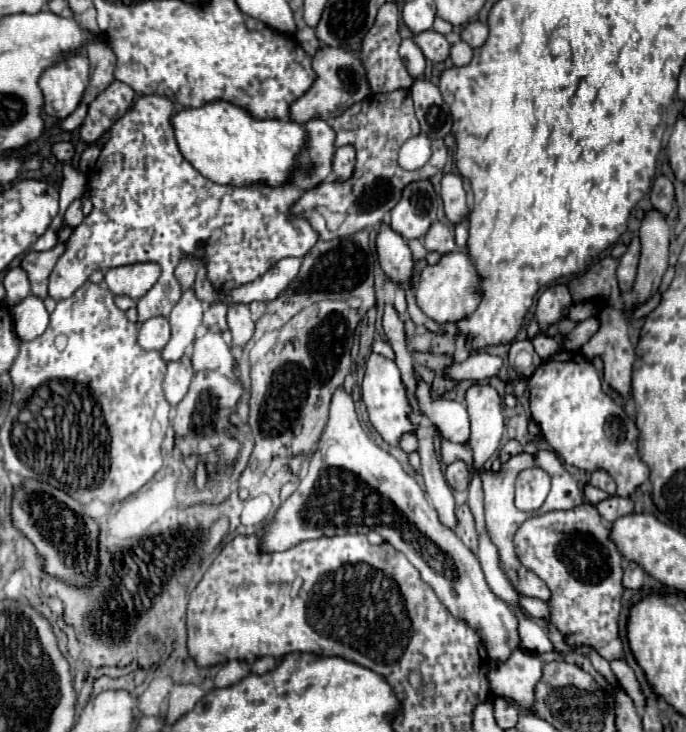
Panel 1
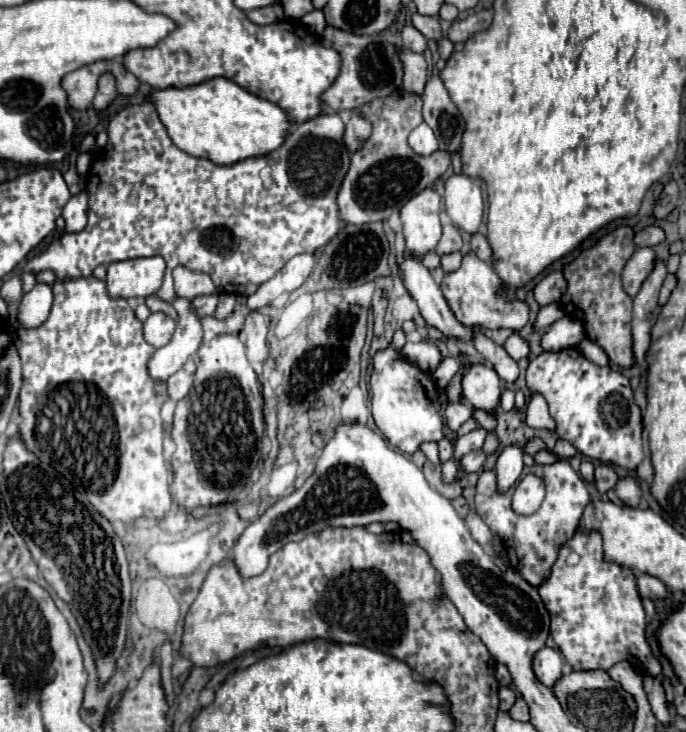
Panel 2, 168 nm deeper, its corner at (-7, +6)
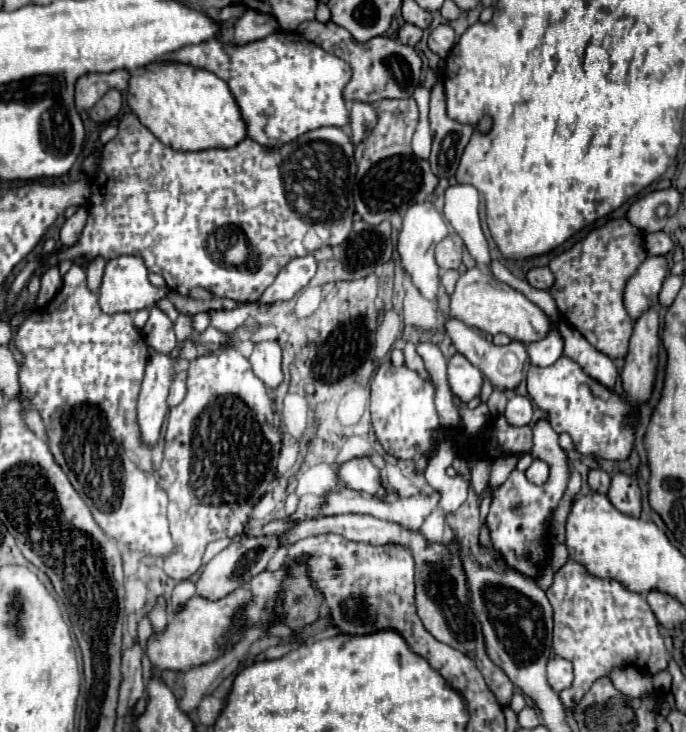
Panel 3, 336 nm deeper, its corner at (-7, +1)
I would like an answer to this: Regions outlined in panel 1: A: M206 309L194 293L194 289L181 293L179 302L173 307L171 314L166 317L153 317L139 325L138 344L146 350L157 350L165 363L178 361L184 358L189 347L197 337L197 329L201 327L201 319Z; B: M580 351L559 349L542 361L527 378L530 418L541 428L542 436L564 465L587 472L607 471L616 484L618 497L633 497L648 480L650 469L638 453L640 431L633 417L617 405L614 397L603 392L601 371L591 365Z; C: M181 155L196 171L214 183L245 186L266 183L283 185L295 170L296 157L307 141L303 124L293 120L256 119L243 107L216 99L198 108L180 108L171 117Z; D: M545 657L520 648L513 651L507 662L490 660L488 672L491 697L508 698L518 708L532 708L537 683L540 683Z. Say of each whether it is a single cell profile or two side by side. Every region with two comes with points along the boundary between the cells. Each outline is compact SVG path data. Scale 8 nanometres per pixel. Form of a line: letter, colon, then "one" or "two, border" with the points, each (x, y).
A: two, border (168, 318), (170, 335), (159, 351)
B: one
C: one
D: one

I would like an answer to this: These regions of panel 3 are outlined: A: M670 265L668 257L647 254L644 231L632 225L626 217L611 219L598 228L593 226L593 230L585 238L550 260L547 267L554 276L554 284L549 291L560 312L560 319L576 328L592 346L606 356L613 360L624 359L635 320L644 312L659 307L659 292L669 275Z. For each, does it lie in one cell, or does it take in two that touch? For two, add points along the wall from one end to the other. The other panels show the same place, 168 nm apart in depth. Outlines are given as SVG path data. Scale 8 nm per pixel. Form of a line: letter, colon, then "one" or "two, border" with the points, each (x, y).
A: two, border (648, 254), (625, 283), (622, 294), (623, 305), (634, 321)

